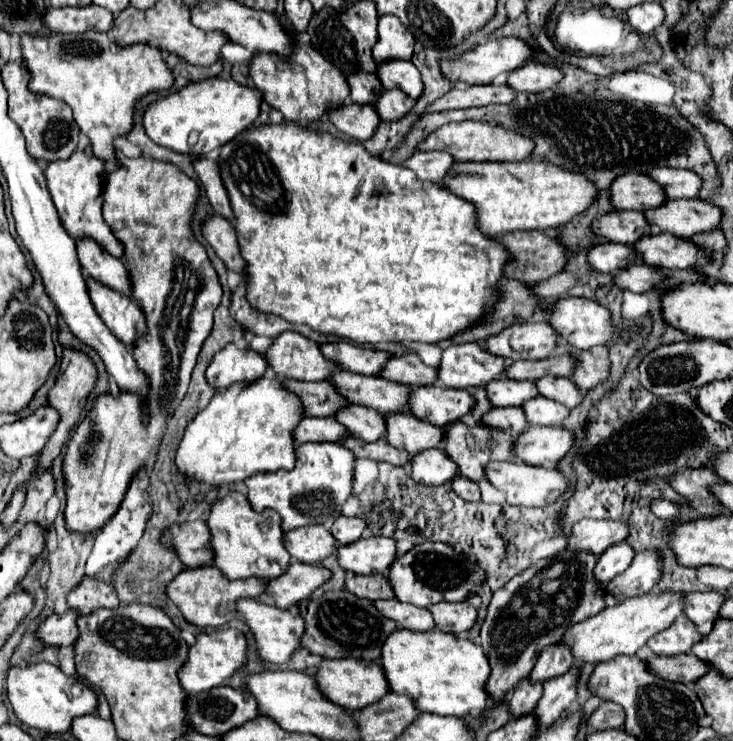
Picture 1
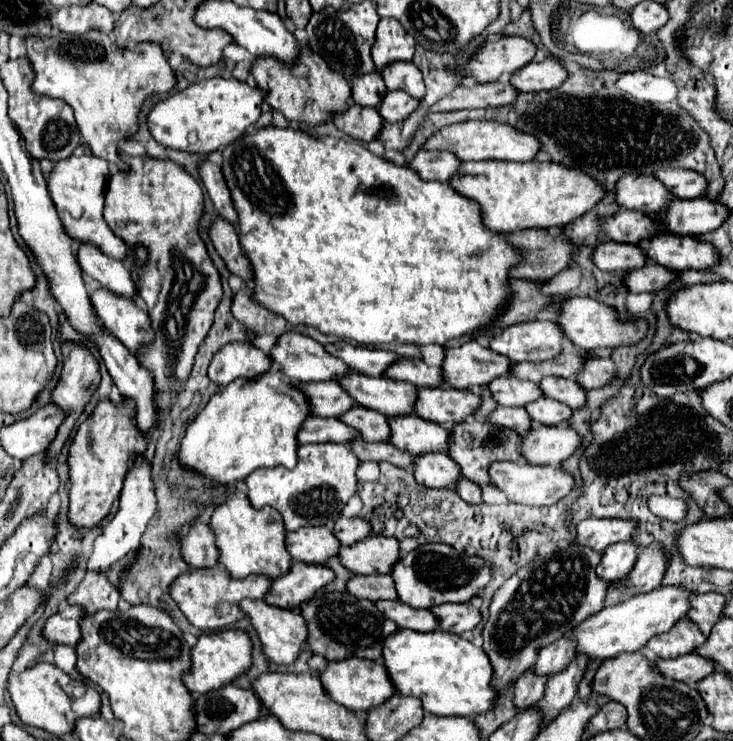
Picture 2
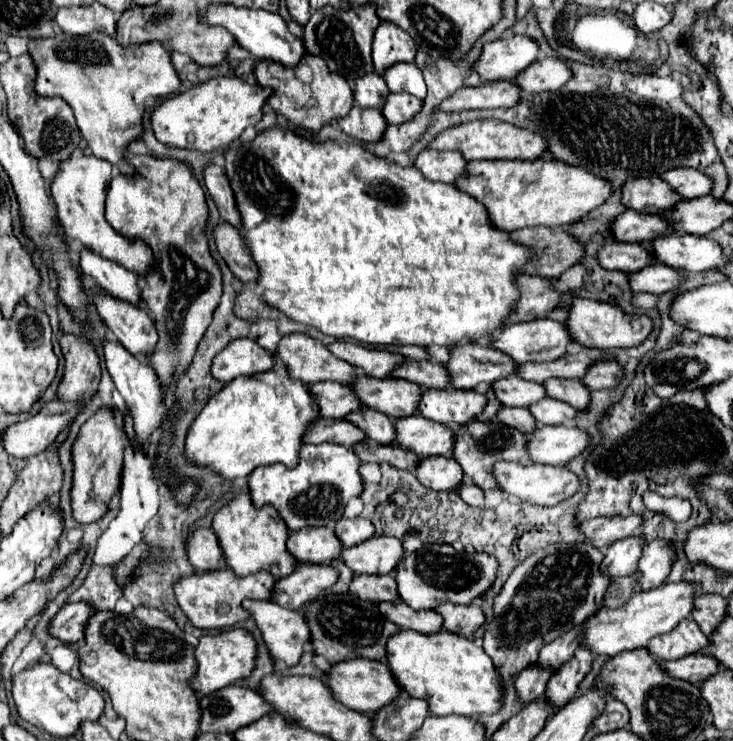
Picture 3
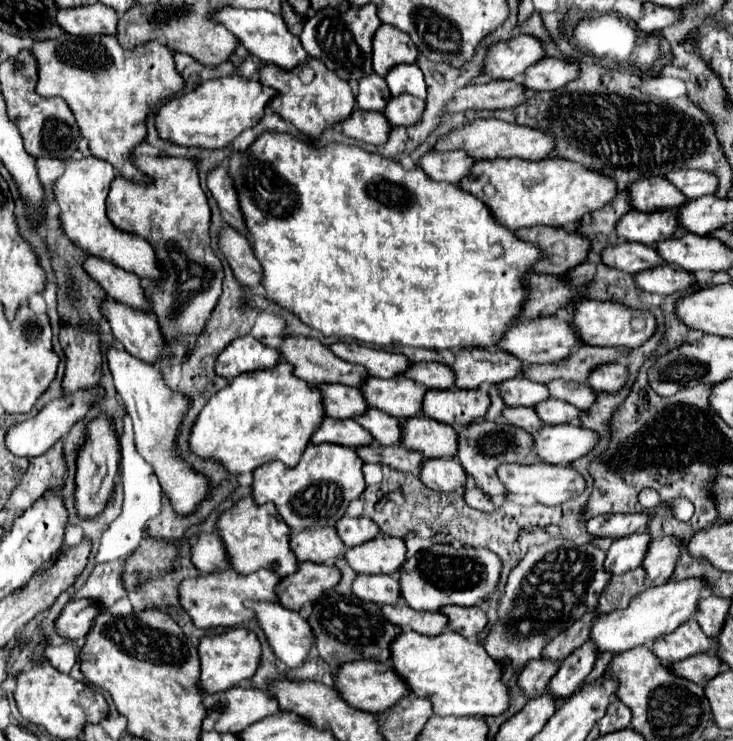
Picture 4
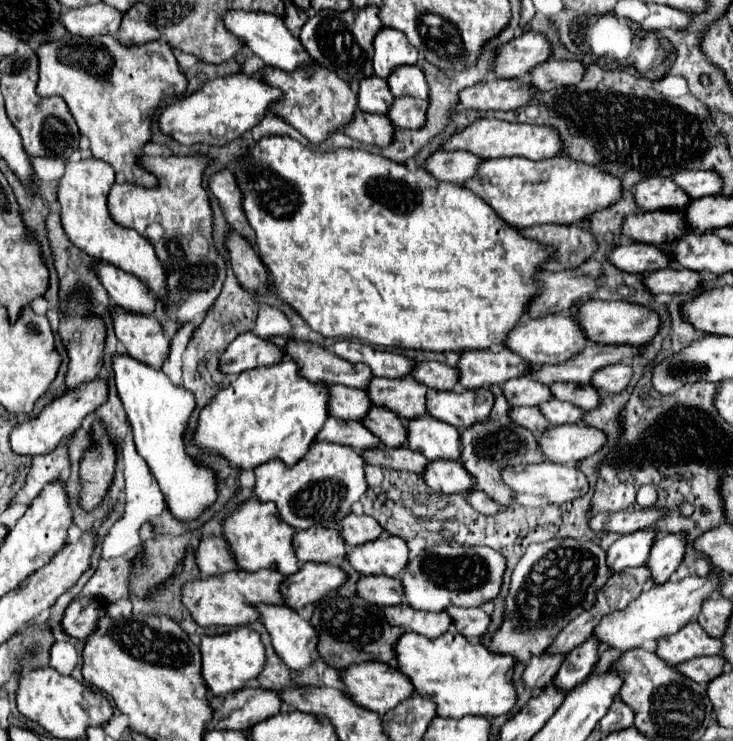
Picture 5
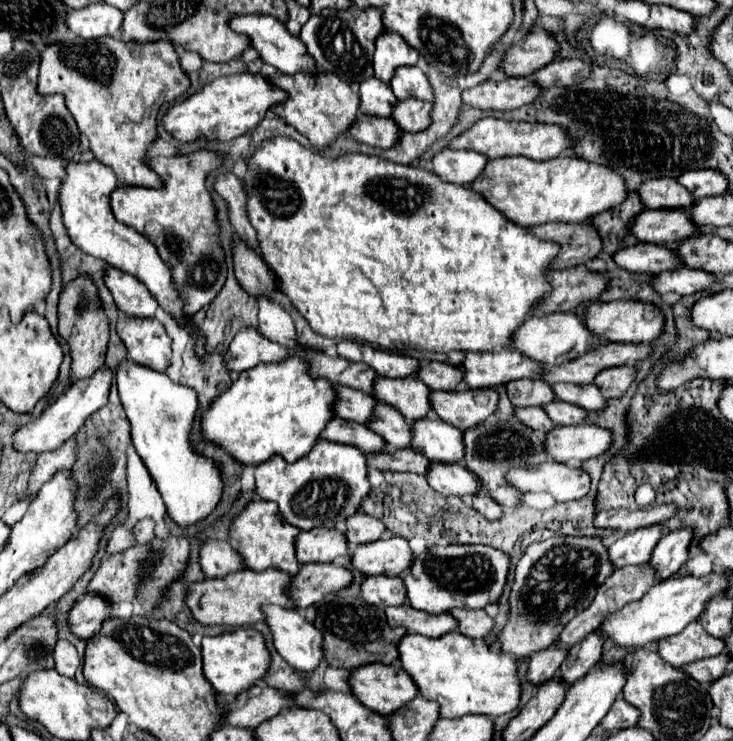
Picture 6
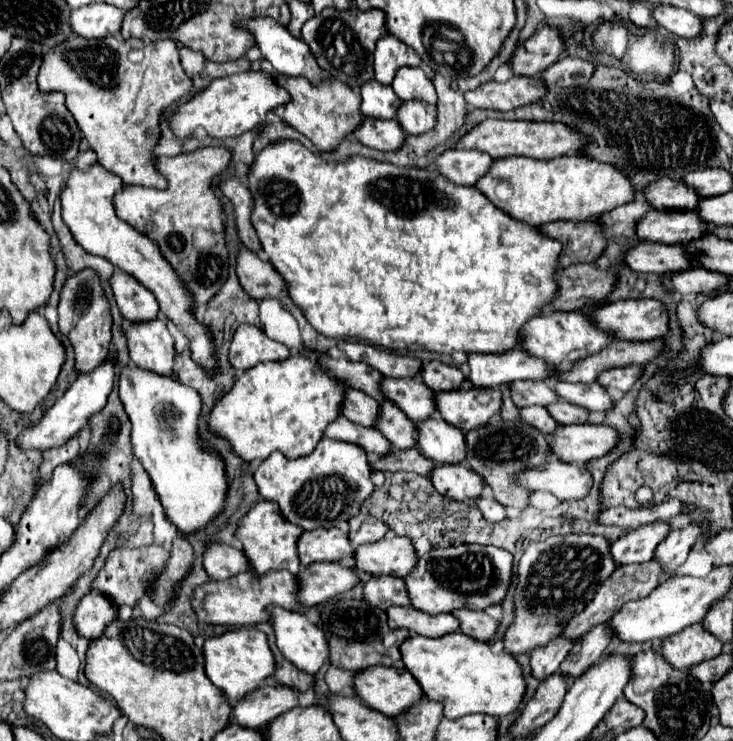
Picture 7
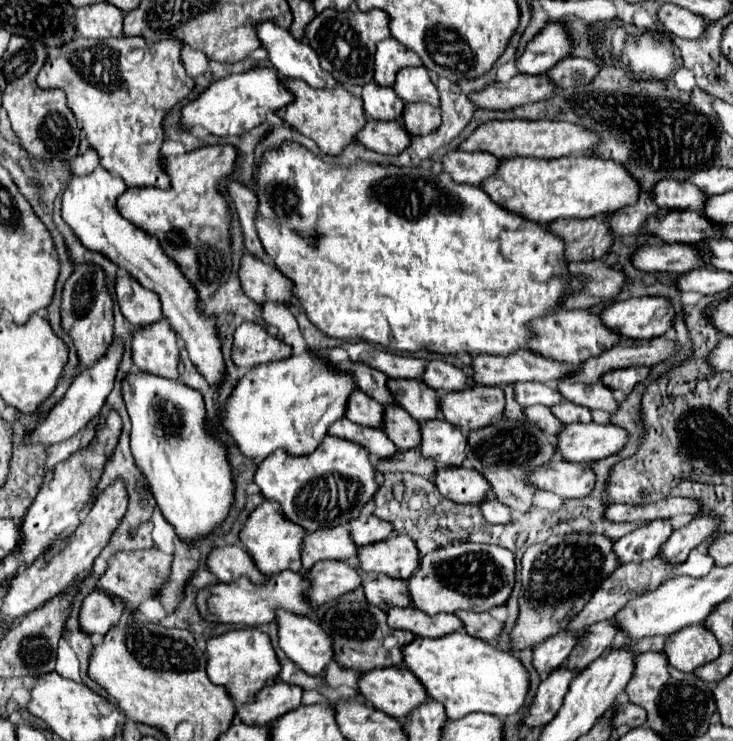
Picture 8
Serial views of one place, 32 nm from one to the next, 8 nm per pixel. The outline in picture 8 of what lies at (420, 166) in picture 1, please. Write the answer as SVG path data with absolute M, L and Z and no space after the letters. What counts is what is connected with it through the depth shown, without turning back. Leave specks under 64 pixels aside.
M448 152L444 156L444 172L452 174L452 178L460 184L480 186L488 176L496 174L500 166L500 158L490 152Z

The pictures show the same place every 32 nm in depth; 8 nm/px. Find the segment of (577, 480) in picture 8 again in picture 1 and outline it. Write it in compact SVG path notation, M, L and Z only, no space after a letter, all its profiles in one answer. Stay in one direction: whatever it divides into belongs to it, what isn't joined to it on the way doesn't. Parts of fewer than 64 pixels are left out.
M518 460L490 462L486 468L486 478L494 488L498 488L506 494L508 504L516 504L516 506L548 506L548 504L554 504L556 498L566 494L570 488L568 478L562 472L558 472L556 468L528 466Z

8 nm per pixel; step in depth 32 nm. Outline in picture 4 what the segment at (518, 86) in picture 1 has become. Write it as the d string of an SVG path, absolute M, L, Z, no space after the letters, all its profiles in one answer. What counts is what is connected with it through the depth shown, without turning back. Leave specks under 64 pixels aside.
M544 58L526 70L526 82L524 84L528 90L534 90L534 92L556 90L556 88L562 88L564 84L576 80L576 76L580 76L578 62Z

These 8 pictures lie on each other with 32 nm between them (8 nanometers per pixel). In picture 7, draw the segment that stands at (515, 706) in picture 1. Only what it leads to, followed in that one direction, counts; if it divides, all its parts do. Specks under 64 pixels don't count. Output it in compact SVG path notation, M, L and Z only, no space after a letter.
M556 636L556 640L550 640L544 648L536 648L532 650L532 674L538 680L544 680L546 676L558 672L562 660L568 656L568 652L572 650L572 642L564 640L564 636Z

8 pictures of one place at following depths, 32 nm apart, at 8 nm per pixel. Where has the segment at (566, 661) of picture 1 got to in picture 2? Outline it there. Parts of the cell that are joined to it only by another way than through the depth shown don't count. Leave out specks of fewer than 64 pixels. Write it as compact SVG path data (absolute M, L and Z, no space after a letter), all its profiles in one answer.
M562 636L560 640L556 640L540 650L534 670L536 670L536 674L554 676L554 674L562 672L574 660L574 654L576 652L572 648L572 640L568 640L568 636Z

